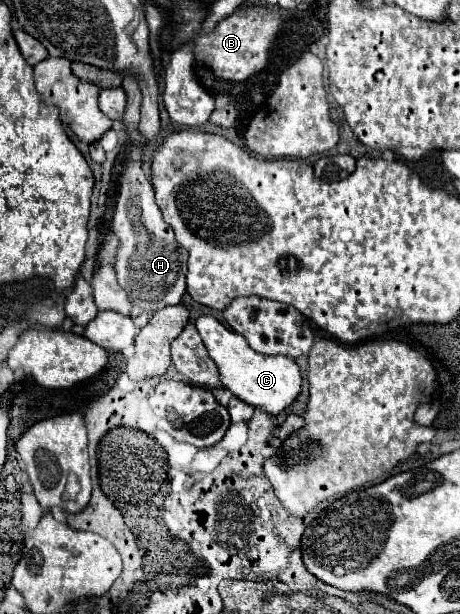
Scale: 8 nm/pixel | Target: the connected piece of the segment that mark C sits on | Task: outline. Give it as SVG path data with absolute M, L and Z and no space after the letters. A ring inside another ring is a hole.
M200 315L196 319L196 329L210 353L210 357L216 361L222 385L232 391L238 399L246 401L248 405L254 407L266 407L266 413L278 415L296 401L296 397L302 391L302 373L300 367L294 359L286 355L262 355L256 353L248 341L228 327L224 327L218 319L212 315Z

